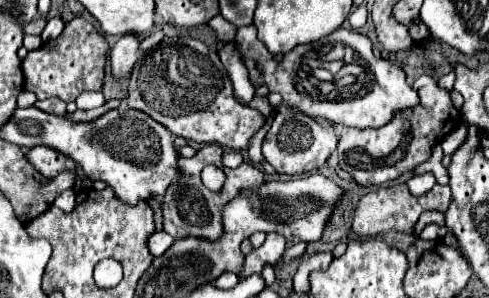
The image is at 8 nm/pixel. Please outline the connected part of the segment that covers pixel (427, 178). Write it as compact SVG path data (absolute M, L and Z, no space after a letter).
M423 173L423 175L413 175L409 181L407 181L407 187L413 195L423 195L427 193L431 187L435 185L435 177L431 173Z

